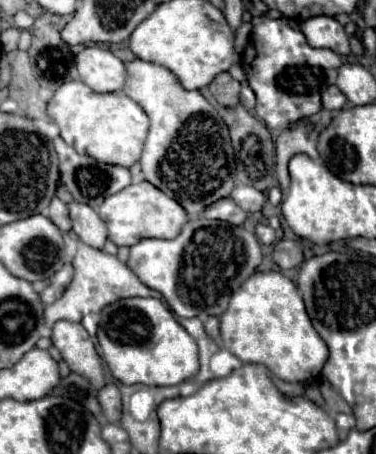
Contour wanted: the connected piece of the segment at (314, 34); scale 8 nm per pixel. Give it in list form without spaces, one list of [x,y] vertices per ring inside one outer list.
[[[312,16],[300,22],[300,30],[306,36],[308,44],[314,48],[330,48],[336,54],[348,56],[350,44],[344,32],[344,26],[330,16]]]

